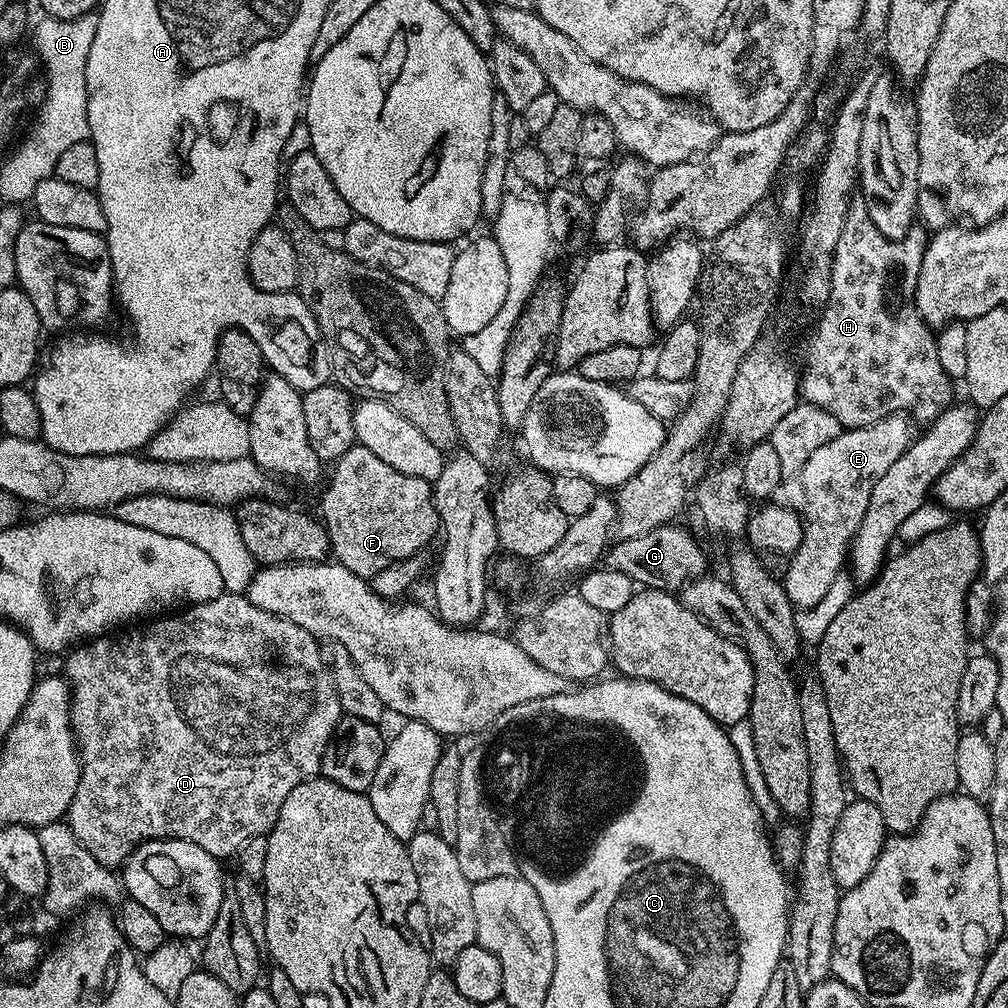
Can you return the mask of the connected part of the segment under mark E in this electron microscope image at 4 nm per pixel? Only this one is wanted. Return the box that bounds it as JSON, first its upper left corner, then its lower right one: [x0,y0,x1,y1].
[775,412,918,610]

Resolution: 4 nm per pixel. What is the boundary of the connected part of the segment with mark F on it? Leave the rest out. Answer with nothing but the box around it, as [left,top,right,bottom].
[319,446,442,578]

